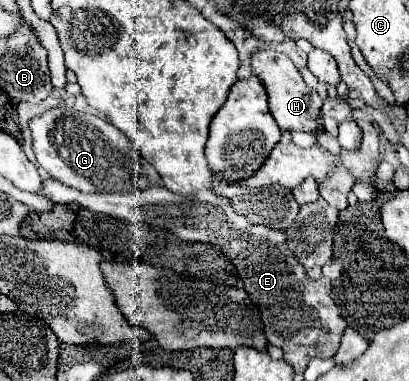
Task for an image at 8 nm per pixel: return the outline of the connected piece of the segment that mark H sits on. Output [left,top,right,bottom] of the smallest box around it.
[252,49,322,133]

